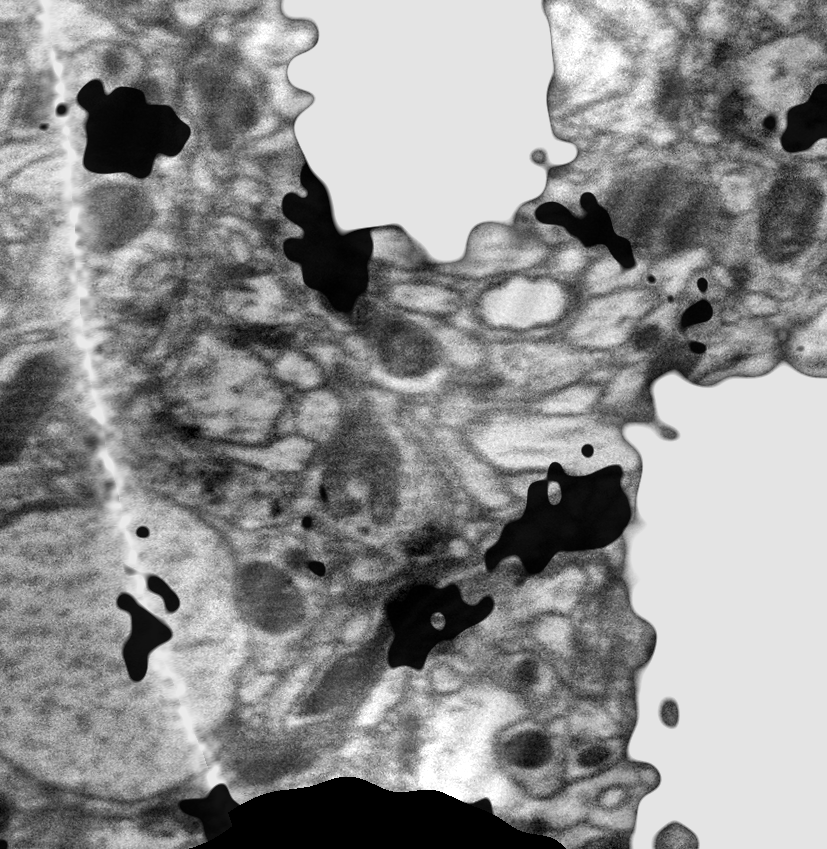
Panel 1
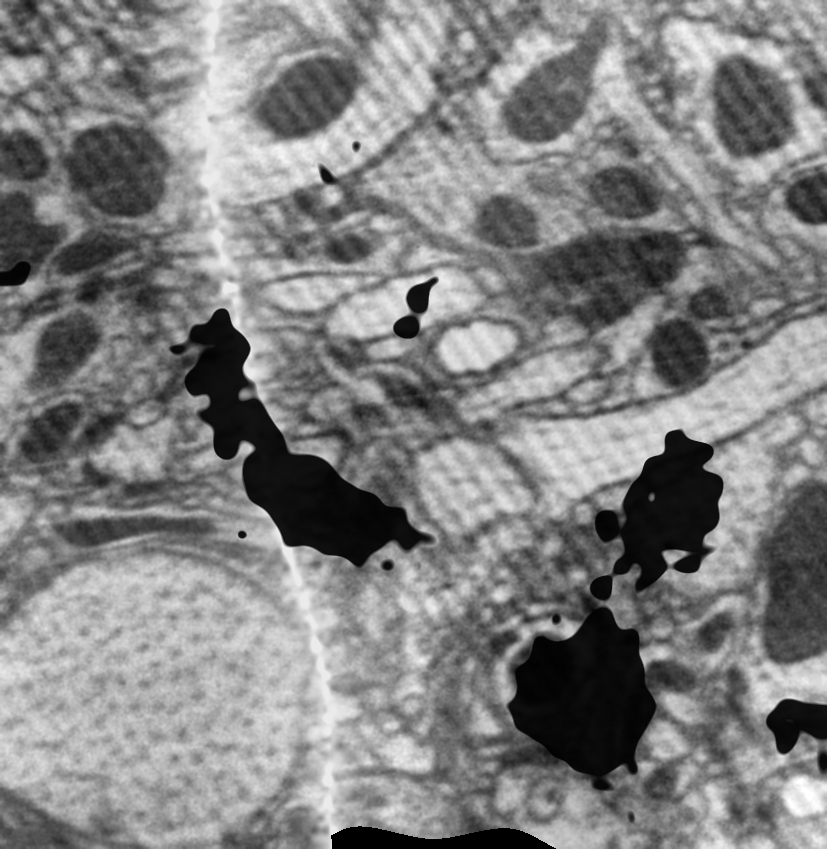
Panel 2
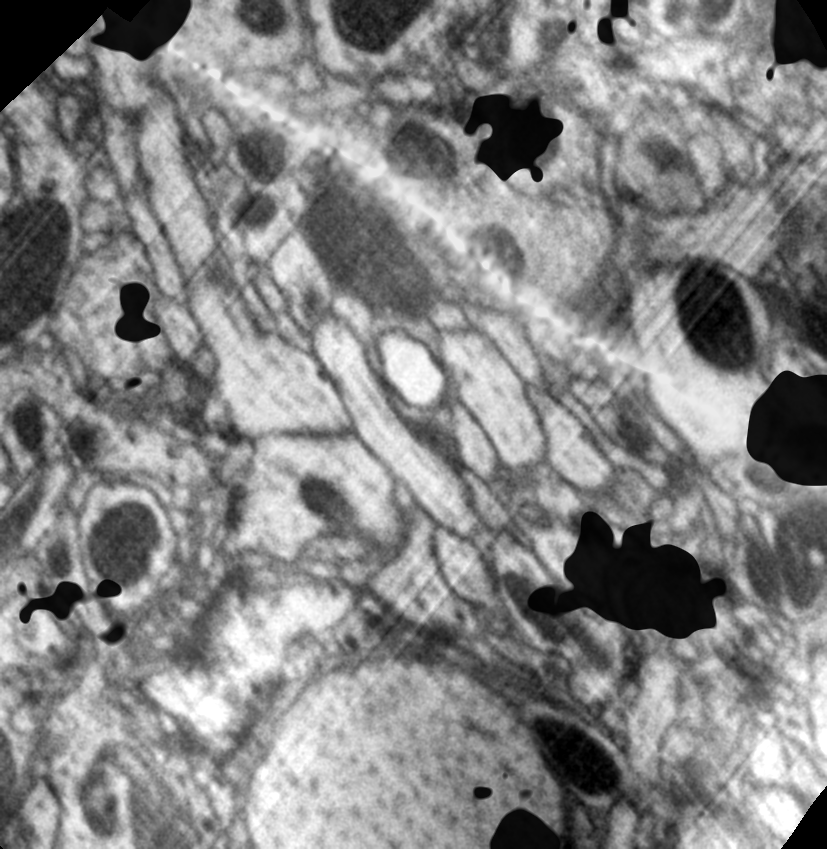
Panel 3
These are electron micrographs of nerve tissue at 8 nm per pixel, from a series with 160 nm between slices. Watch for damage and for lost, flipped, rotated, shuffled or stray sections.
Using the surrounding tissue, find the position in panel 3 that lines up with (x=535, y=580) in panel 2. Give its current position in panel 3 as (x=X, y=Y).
(x=193, y=477)

